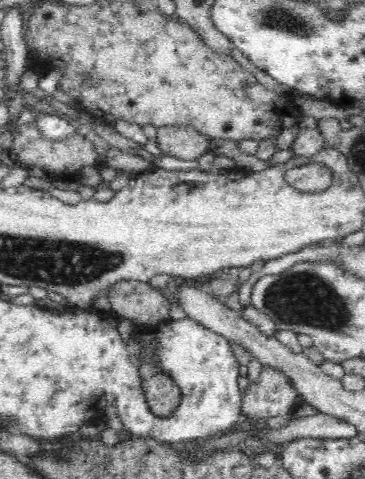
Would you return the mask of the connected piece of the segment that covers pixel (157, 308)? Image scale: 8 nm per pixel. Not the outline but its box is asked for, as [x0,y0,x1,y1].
[106,280,169,326]

